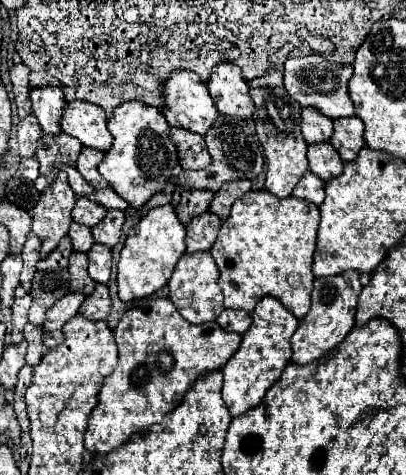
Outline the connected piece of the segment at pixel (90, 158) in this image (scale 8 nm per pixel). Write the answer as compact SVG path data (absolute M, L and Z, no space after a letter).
M83 148L75 168L81 172L81 176L89 182L89 186L93 188L107 188L107 182L101 178L101 174L97 172L97 166L103 160L103 152L101 150L93 150L93 148Z

